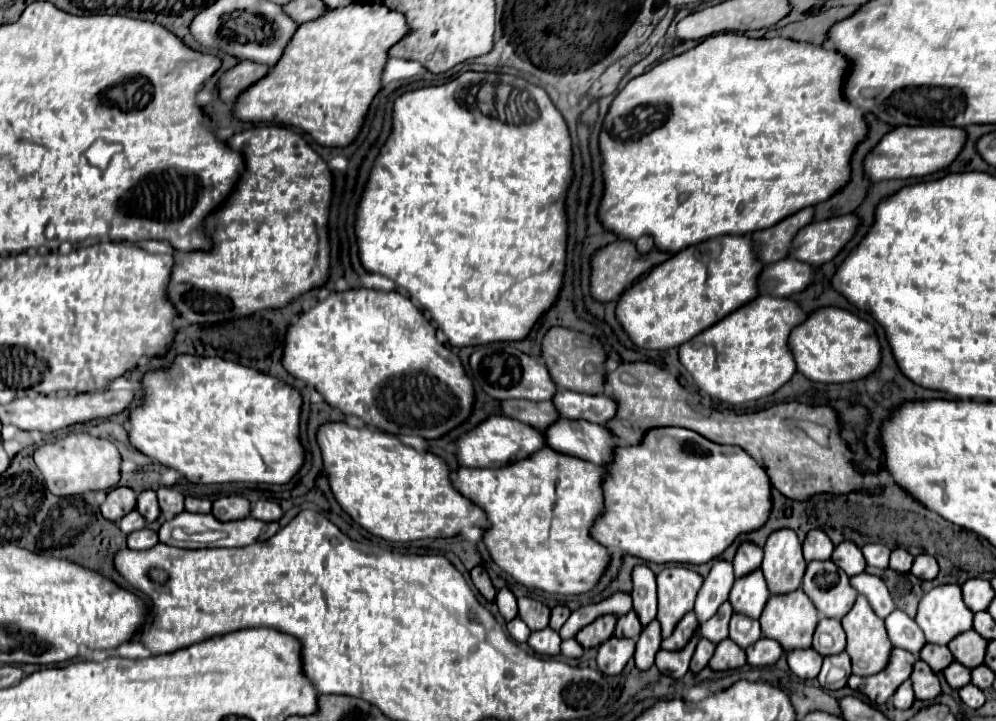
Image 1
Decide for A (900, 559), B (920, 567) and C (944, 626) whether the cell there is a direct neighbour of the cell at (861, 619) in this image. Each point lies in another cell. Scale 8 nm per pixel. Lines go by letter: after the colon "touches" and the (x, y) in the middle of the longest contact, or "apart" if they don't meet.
A: apart
B: apart
C: apart

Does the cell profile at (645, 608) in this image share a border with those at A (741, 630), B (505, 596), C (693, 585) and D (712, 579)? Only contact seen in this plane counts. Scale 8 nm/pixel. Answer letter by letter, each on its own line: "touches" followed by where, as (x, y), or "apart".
A: apart
B: apart
C: touches (656, 597)
D: apart

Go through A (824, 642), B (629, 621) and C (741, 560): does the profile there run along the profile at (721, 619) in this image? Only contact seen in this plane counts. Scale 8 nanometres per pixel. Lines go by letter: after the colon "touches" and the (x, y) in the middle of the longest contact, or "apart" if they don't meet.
A: apart
B: apart
C: apart

